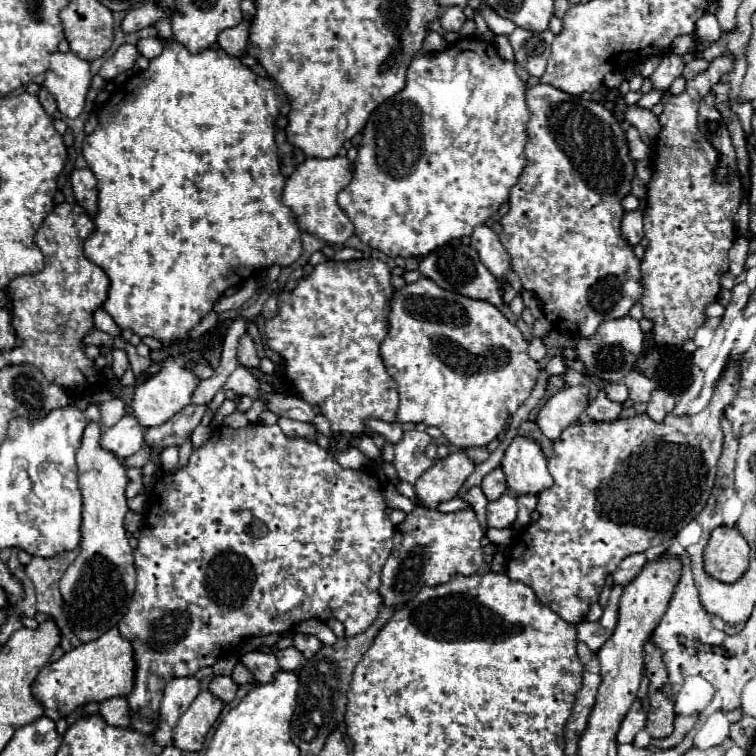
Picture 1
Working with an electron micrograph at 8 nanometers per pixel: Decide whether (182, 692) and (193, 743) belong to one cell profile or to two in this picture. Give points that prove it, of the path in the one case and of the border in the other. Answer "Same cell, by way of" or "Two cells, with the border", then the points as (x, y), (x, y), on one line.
Two cells, with the border (173, 743), (174, 728), (180, 716), (188, 710), (201, 690)

